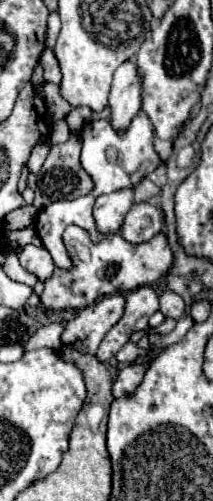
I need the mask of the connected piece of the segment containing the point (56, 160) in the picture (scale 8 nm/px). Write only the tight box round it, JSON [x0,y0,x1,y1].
[34,133,92,209]

